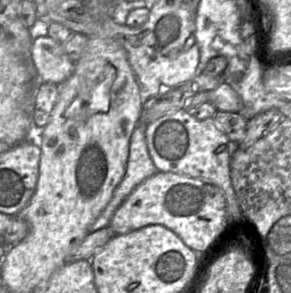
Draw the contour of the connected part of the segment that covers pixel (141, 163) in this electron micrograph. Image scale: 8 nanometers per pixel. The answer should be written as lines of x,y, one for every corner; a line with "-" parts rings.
138,124
134,129
129,143
129,155
125,174
121,182
115,188
113,195
104,210
89,227
89,233
108,227
111,217
116,209
129,196
134,188
148,177
159,172
148,152
145,126
146,125

